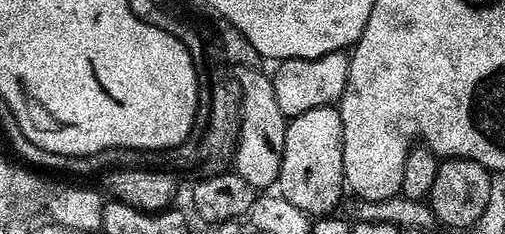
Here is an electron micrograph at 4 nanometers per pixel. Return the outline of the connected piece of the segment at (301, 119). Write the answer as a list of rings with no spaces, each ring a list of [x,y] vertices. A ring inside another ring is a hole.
[[[339,106],[307,109],[301,115],[289,118],[285,129],[285,148],[282,149],[279,194],[309,217],[331,216],[340,198],[346,195],[343,152]]]

